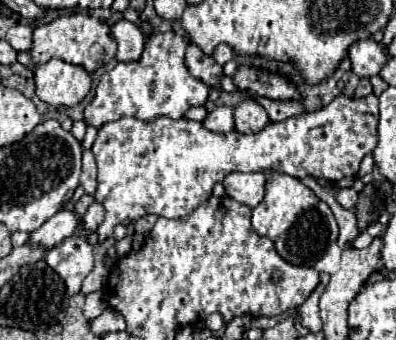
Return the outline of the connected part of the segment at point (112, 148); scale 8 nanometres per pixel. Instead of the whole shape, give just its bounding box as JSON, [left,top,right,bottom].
[92,93,378,243]

